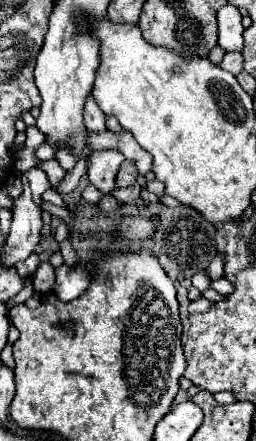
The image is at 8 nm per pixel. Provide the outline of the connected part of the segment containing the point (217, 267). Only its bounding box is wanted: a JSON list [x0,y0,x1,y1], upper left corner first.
[207,253,224,281]

